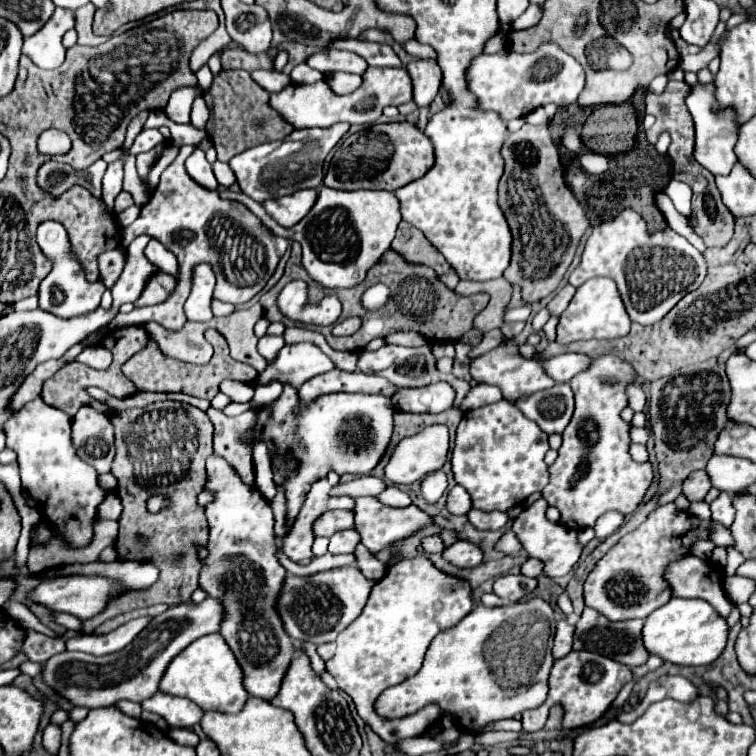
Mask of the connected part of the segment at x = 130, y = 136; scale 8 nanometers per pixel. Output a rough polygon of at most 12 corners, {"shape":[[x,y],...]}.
{"shape":[[147,112],[135,116],[126,131],[122,146],[128,150],[135,136],[143,130]]}

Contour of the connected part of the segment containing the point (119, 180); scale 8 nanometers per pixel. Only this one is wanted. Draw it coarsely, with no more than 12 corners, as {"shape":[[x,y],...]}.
{"shape":[[109,164],[103,178],[103,200],[113,212],[121,192],[123,164]]}

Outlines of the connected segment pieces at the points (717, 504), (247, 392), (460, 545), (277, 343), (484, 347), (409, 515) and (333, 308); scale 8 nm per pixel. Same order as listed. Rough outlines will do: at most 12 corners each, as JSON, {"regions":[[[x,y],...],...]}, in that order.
{"regions":[[[721,492],[711,502],[711,518],[725,528],[733,524],[731,496]],[[223,380],[219,390],[233,402],[249,402],[255,384]],[[467,540],[445,548],[445,558],[459,568],[479,566],[481,544]],[[283,336],[259,338],[257,350],[267,362],[285,346]],[[491,330],[471,348],[469,358],[485,354],[501,342],[501,332]],[[355,498],[361,542],[377,554],[391,542],[431,526],[413,504],[389,508]],[[291,281],[279,308],[291,320],[335,324],[341,302],[323,296],[311,304],[307,284]]]}

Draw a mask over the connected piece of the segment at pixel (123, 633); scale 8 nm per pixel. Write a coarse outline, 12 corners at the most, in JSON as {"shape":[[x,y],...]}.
{"shape":[[149,616],[97,636],[79,634],[67,650],[105,656],[119,652],[149,624]]}

